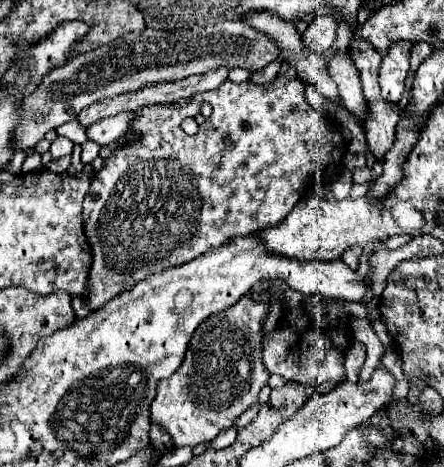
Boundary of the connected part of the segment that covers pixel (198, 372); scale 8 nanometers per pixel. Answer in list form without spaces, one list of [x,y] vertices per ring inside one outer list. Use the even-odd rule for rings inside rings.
[[[249,295],[241,297],[229,311],[221,311],[213,317],[207,317],[193,333],[189,341],[189,349],[185,353],[183,365],[169,377],[159,381],[157,395],[151,403],[151,423],[161,425],[173,439],[173,447],[197,447],[199,443],[207,443],[219,435],[219,431],[229,429],[235,419],[245,413],[255,401],[259,391],[267,385],[269,371],[261,361],[261,345],[263,345],[263,323],[267,319],[269,305],[263,301],[255,301]]]

